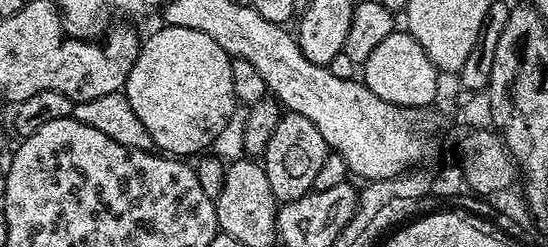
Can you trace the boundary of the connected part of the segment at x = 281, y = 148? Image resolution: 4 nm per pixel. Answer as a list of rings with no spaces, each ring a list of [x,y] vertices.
[[[283,114],[260,156],[260,162],[268,173],[268,185],[272,185],[272,193],[279,204],[291,203],[314,190],[316,176],[324,166],[327,154],[328,148],[324,137],[320,137],[320,129],[316,129],[308,117]]]

